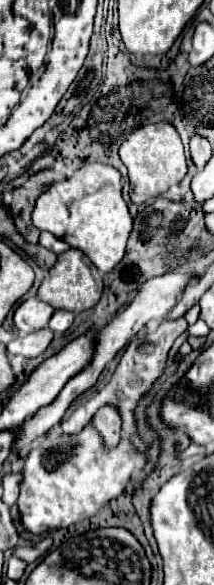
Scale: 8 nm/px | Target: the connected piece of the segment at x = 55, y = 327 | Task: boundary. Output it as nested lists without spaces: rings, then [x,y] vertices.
[[[56,311],[48,323],[48,327],[54,331],[54,333],[64,333],[68,331],[68,327],[72,325],[74,321],[74,315],[70,311]]]

